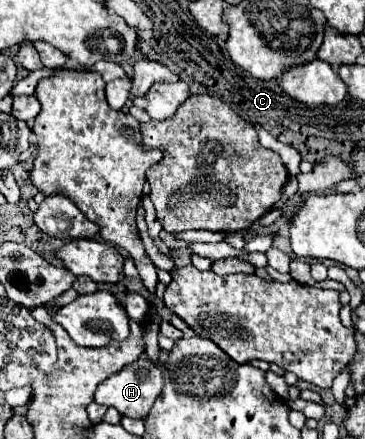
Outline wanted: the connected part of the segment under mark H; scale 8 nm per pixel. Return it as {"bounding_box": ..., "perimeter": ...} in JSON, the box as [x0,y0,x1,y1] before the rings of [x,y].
{"bounding_box":[95,349,169,419],"perimeter":[[[161,349],[159,351],[159,361],[151,361],[147,355],[141,355],[137,361],[125,365],[119,373],[113,377],[107,377],[97,385],[95,391],[95,401],[105,407],[115,407],[121,415],[133,417],[133,419],[145,419],[147,413],[151,411],[155,399],[161,395],[161,389],[165,385],[165,373],[167,373],[167,361],[169,361],[169,351]]]}

